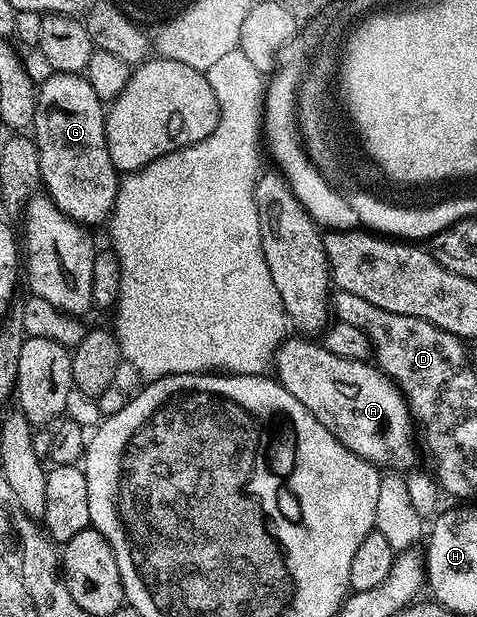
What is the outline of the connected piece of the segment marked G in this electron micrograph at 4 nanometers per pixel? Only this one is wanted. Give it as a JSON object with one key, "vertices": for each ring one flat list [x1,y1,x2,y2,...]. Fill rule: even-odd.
{"vertices":[[57,71,39,84,34,138,40,154,43,190,58,210,88,229,95,223,107,224,120,188,121,176,114,161,110,161,105,114,105,104,83,74]]}

